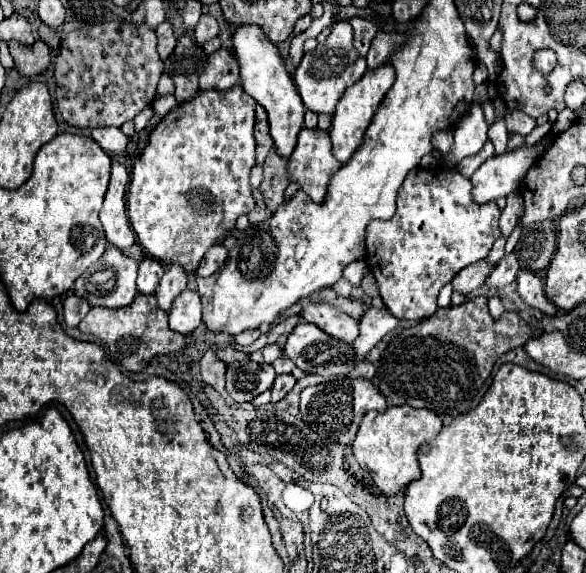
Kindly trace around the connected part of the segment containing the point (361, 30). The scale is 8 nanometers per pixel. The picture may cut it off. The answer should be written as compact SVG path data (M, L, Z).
M351 18L349 22L355 30L353 32L353 48L359 52L359 56L365 56L369 46L371 46L371 40L373 40L375 32L379 30L379 26L369 22L369 20L363 20L363 18Z

